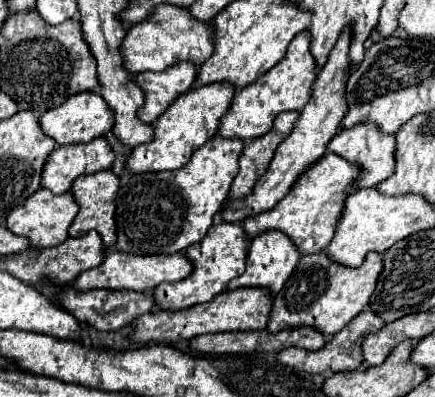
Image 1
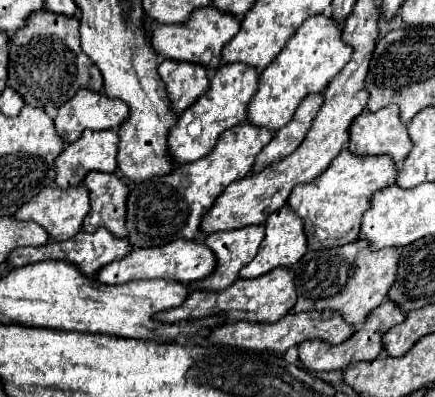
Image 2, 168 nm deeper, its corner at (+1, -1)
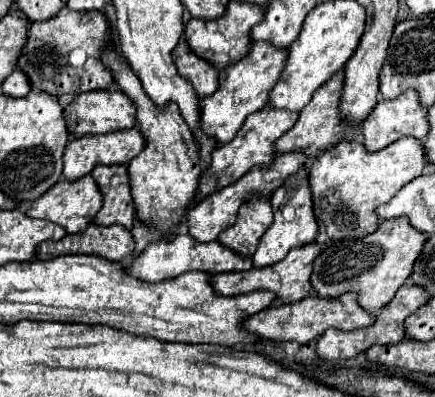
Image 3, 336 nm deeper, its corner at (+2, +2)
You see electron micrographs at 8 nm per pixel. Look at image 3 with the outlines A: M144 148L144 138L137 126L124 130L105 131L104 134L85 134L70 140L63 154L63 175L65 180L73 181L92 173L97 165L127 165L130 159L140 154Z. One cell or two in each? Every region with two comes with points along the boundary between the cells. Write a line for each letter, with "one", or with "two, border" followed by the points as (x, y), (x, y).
A: one

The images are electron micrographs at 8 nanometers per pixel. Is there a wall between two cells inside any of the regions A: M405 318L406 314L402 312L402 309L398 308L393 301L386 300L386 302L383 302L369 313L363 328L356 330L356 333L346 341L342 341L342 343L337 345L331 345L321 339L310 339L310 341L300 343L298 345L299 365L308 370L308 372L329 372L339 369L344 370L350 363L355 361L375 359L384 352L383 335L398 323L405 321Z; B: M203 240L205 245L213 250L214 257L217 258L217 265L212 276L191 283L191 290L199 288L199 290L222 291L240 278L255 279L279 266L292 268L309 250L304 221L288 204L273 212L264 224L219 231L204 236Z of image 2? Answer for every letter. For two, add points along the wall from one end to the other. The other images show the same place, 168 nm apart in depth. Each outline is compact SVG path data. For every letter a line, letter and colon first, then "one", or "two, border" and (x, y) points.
A: one
B: two, border (264, 223), (264, 235), (256, 254), (240, 269), (238, 272), (240, 277)

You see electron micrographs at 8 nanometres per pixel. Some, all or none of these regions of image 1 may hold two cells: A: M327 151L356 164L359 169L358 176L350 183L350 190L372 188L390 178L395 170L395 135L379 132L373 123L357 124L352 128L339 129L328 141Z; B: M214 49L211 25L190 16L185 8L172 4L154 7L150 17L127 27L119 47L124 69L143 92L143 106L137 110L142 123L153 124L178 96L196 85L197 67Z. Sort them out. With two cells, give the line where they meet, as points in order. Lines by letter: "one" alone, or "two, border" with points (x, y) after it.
A: one
B: two, border (196, 67), (190, 61), (177, 61), (160, 71), (147, 70), (132, 75)

